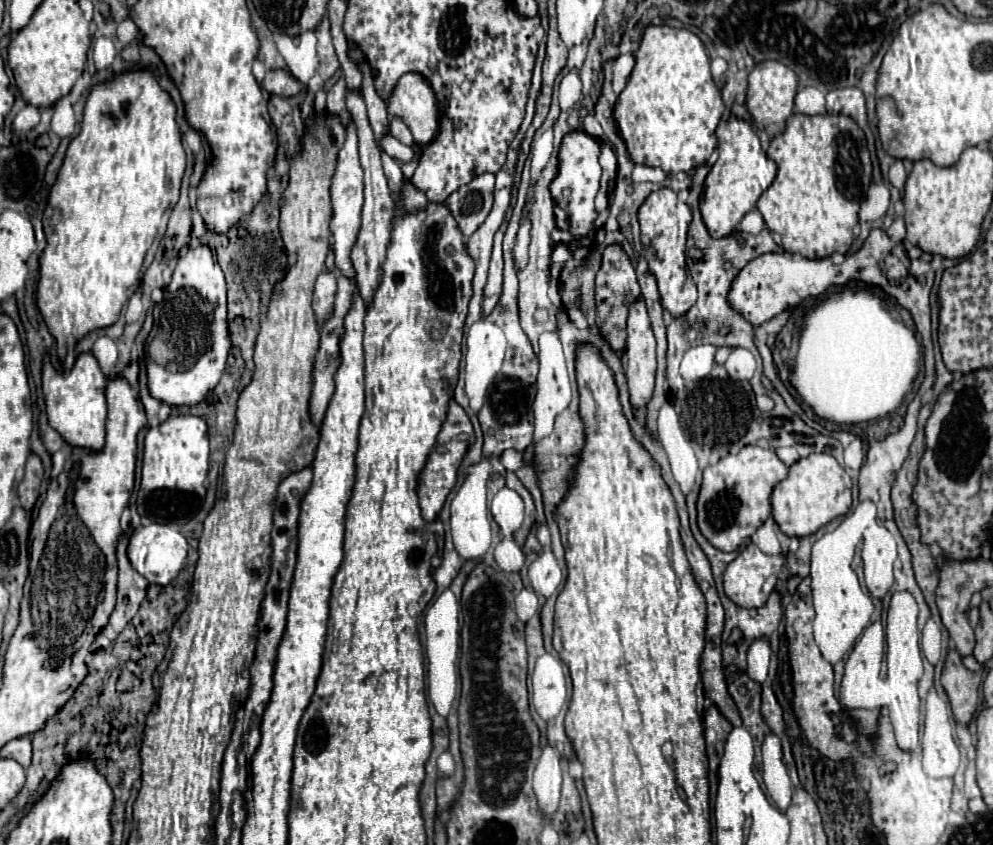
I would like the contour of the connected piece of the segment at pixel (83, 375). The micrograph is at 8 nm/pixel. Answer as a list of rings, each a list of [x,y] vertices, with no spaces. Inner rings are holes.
[[[49,354],[43,360],[43,394],[45,394],[45,404],[47,404],[47,416],[49,424],[63,436],[63,440],[71,446],[85,446],[89,450],[101,450],[101,442],[105,442],[105,386],[107,378],[97,366],[97,360],[93,354],[79,354],[71,370],[57,370],[49,358]]]

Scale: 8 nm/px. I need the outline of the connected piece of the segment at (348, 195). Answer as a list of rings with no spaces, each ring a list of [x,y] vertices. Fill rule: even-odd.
[[[353,122],[347,126],[347,140],[345,146],[339,152],[337,158],[337,170],[331,182],[331,202],[333,202],[333,222],[331,222],[331,232],[333,232],[333,248],[335,248],[335,258],[337,258],[337,268],[341,274],[347,278],[355,278],[353,266],[349,262],[349,250],[353,248],[353,238],[357,238],[357,230],[361,226],[361,206],[363,206],[363,170],[359,164],[359,152],[357,152],[357,132]]]

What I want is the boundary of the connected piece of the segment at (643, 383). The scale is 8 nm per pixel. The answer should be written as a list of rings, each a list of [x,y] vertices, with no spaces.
[[[643,296],[629,306],[627,318],[627,380],[633,406],[645,408],[655,382],[655,336],[649,324]]]

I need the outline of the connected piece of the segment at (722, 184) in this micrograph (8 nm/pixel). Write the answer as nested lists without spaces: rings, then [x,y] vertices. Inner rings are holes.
[[[731,118],[717,126],[717,152],[719,160],[713,164],[711,172],[705,178],[705,190],[699,210],[709,234],[713,238],[723,238],[733,234],[741,218],[755,208],[761,192],[767,190],[775,180],[777,164],[769,160],[761,150],[759,138],[753,132],[751,124],[739,118]]]

